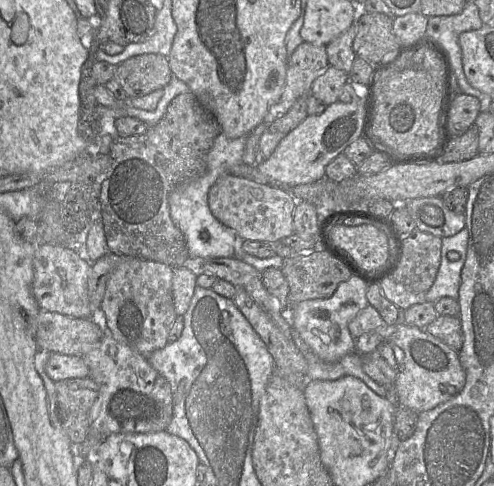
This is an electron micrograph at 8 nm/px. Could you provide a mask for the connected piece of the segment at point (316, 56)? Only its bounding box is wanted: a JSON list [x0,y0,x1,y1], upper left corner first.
[263,42,328,123]

